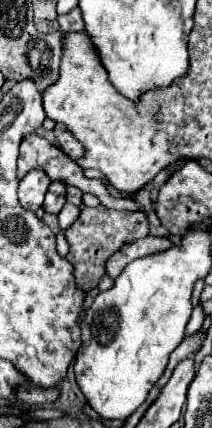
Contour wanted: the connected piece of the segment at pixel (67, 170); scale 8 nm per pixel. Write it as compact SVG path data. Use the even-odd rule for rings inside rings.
M31 133L26 135L23 140L21 140L21 154L19 154L19 164L17 164L17 178L21 180L27 172L31 172L31 170L45 170L45 174L51 178L51 180L61 180L63 184L67 184L67 186L77 186L77 188L81 188L83 192L91 192L91 194L95 194L99 200L101 200L101 204L103 206L107 206L107 208L111 208L111 210L141 210L139 208L139 204L137 202L133 202L133 200L117 200L117 198L113 198L109 192L107 192L107 188L99 182L99 180L89 180L89 178L85 178L83 176L83 170L69 158L69 156L65 156L55 144L51 144L51 142L47 142L45 138L41 138L41 136L37 136L35 133Z

